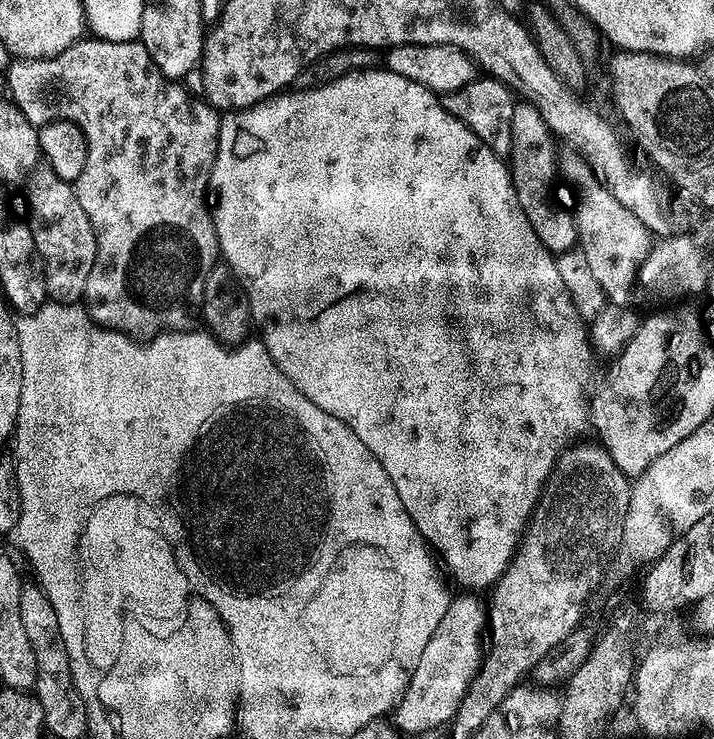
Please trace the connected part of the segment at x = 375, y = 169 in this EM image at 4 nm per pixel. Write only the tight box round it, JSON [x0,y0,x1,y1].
[208,66,594,590]

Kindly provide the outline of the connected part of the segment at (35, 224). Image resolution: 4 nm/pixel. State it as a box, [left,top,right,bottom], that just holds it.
[26,162,96,304]

